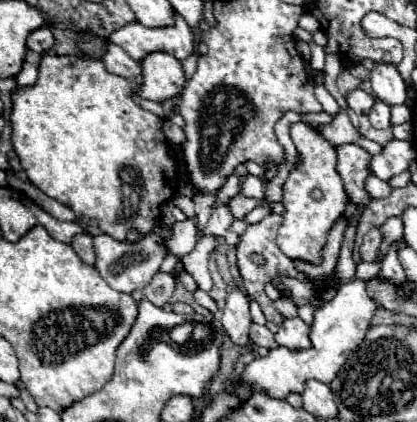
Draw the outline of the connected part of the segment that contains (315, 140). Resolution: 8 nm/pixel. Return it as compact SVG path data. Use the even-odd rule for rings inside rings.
M304 122L292 124L290 134L302 156L302 164L290 172L290 176L284 184L282 204L286 206L286 212L282 214L284 222L278 230L276 242L278 242L278 248L282 250L282 254L286 254L288 258L318 264L320 256L322 256L322 246L326 244L328 230L342 216L342 212L348 204L348 196L346 196L342 180L336 172L336 148L332 144L328 144L314 128L310 128ZM314 188L318 188L322 192L320 200L312 198Z

